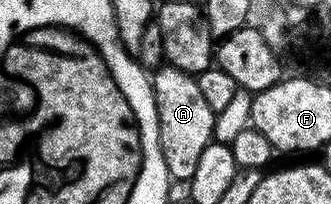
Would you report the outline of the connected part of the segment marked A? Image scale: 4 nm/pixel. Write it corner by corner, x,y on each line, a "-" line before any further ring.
171,67
157,68
155,73
151,83
152,94
156,96
162,159
172,181
190,181
197,170
202,151
214,141
212,128
216,122
216,115
206,103
193,74

